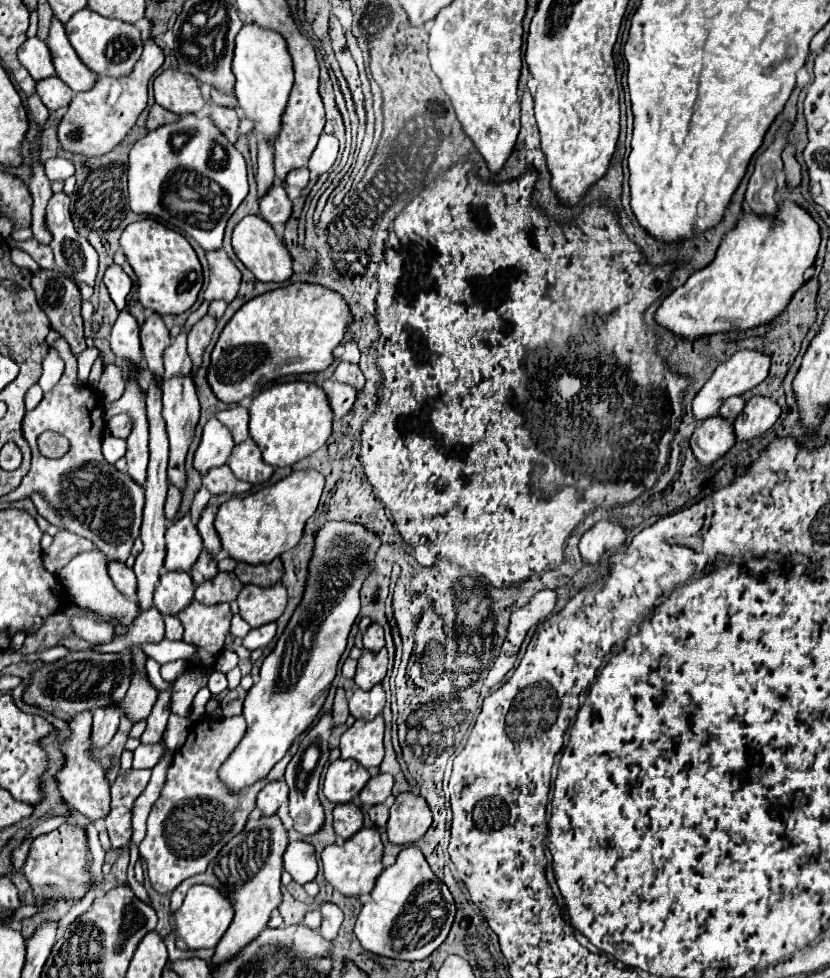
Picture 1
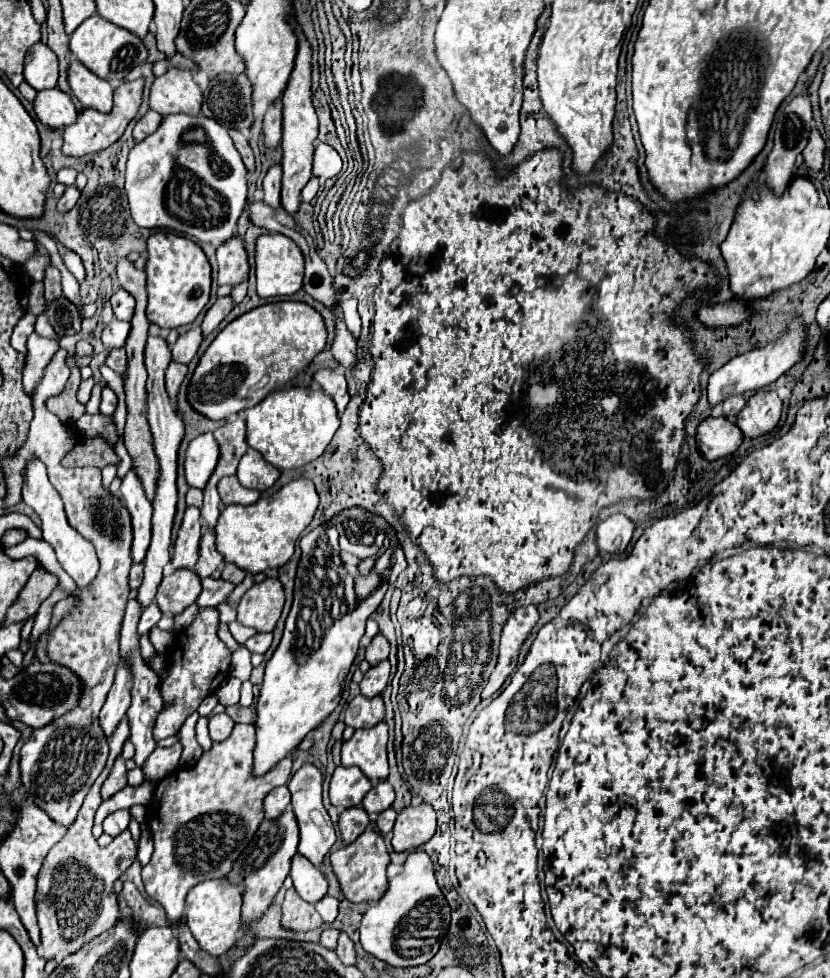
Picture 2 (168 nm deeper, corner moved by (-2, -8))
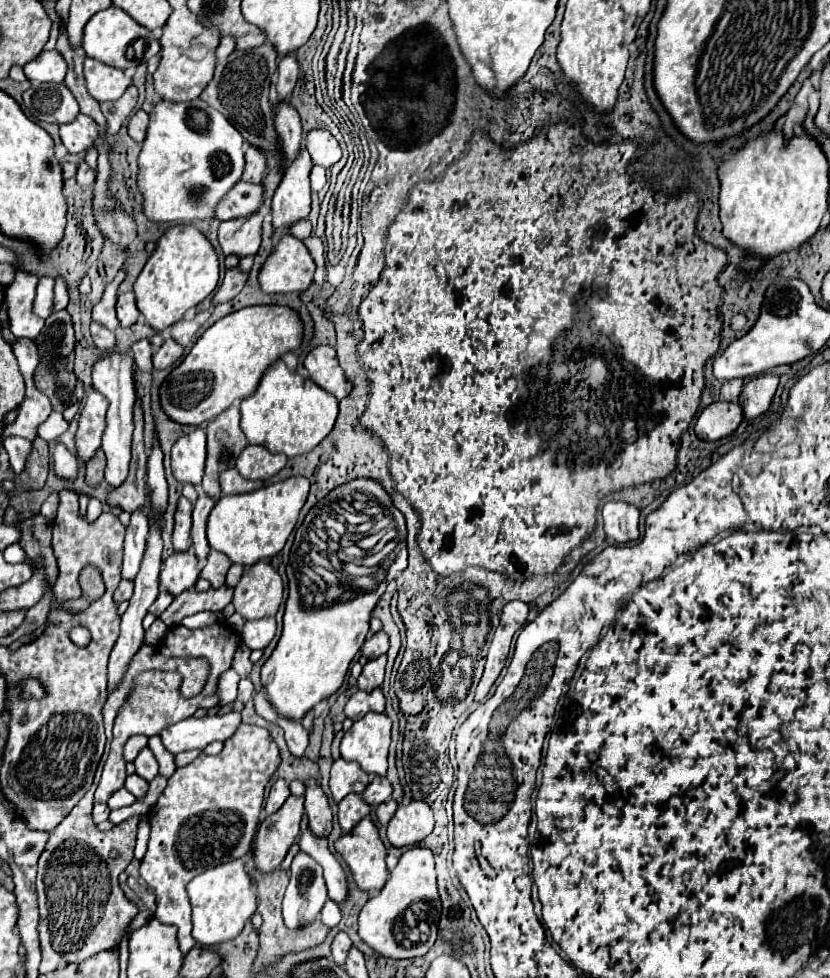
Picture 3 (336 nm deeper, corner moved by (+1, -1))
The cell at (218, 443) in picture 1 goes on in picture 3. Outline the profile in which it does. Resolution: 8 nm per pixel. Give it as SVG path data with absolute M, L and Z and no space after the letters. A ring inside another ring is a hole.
M192 431L172 447L172 475L180 483L200 485L206 461L206 433Z

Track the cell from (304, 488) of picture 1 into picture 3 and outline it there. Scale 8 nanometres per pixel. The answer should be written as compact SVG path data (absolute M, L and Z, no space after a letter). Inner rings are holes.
M290 477L246 495L224 495L208 517L208 543L212 549L228 555L232 563L254 565L260 559L274 557L290 537L298 513L308 497L310 483L304 477Z

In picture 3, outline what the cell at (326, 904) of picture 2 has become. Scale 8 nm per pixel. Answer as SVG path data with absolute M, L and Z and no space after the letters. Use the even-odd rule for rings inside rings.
M332 899L324 905L324 909L322 909L322 913L320 913L320 921L322 921L326 927L336 927L336 925L340 923L340 907L338 907Z

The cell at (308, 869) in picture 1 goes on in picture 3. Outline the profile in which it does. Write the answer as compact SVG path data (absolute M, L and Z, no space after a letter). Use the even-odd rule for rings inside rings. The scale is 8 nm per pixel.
M300 851L290 867L290 885L282 901L282 917L288 929L310 925L328 901L322 867Z

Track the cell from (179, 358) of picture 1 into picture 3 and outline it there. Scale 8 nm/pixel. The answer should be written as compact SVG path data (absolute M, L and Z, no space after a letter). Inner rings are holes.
M200 311L196 313L192 319L182 319L178 321L178 325L172 325L172 337L180 343L180 345L188 345L190 339L194 337L194 333L206 323L206 319L210 317L210 311Z

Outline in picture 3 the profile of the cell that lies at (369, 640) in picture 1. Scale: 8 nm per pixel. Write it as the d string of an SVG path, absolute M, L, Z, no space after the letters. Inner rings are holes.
M384 631L374 633L372 637L368 637L362 645L362 655L366 659L376 659L380 655L384 655L388 651L388 635Z

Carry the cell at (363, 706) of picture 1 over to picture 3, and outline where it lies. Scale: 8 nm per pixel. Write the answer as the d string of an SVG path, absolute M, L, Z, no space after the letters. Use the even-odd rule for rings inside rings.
M374 689L372 693L362 693L362 691L356 691L350 701L346 703L346 717L350 717L352 721L358 721L360 717L364 717L366 713L384 713L384 695L380 689Z

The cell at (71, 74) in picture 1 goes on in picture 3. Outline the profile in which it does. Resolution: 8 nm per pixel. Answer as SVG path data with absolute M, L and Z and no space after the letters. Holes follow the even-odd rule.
M90 57L84 61L84 75L90 95L98 101L116 101L132 85L132 77L126 77L122 69L104 65Z

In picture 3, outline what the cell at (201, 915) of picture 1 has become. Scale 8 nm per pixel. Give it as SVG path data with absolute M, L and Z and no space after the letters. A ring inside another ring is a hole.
M234 859L204 871L186 885L186 891L192 903L192 937L206 947L220 945L240 935L246 921L256 913L252 877L246 873L242 859Z

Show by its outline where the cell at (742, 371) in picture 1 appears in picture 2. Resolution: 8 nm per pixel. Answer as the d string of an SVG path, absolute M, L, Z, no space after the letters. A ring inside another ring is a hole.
M795 318L795 320L789 322L787 334L783 334L779 340L775 340L775 342L763 346L763 348L755 348L755 350L751 350L747 354L735 356L723 368L719 368L717 372L713 372L709 376L709 386L707 386L709 406L721 404L727 396L745 394L745 392L757 392L757 390L769 386L781 374L785 374L797 360L801 360L803 352L805 352L805 332L803 332L803 324Z

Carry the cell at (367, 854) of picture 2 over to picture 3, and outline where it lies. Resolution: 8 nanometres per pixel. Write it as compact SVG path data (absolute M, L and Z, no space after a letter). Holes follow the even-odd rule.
M364 817L350 833L342 835L336 843L334 843L336 851L342 855L342 859L348 863L352 875L354 875L354 881L360 889L364 891L380 891L388 879L388 869L386 869L386 847L378 835L378 829L376 825L370 821L370 817Z

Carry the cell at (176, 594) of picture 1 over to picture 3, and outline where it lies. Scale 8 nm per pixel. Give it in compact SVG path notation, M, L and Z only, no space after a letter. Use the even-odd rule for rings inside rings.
M174 551L164 561L164 569L160 573L160 583L168 593L174 593L174 597L176 597L182 591L192 589L198 575L200 575L200 569L198 569L198 559L196 559L194 551L186 551L186 553Z

